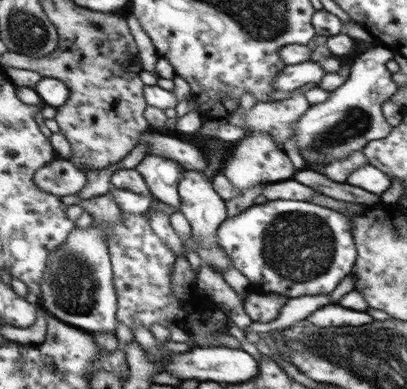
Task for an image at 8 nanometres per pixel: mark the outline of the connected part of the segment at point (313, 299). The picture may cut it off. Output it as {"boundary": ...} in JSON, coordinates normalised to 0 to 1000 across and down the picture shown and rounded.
{"boundary":[[[779,756],[776,761],[735,761],[710,766],[703,781],[688,794],[678,823],[663,828],[624,828],[602,843],[602,856],[631,853],[636,859],[661,856],[673,846],[695,846],[722,833],[722,828],[752,820],[769,802],[786,797],[794,787],[816,781],[808,756]]]}

